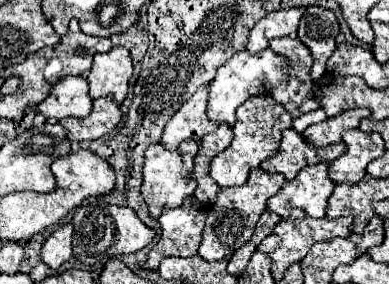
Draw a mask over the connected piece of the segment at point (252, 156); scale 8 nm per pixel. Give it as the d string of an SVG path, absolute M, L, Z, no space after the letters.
M261 94L261 96L253 96L253 98L245 100L237 108L237 122L233 126L231 146L227 150L223 150L221 154L217 154L211 162L211 178L221 188L245 184L249 178L249 172L253 168L257 168L263 160L277 154L281 134L283 134L283 130L287 130L291 126L293 126L291 114L287 114L287 110L283 110L283 106L279 102L275 102L269 94Z

